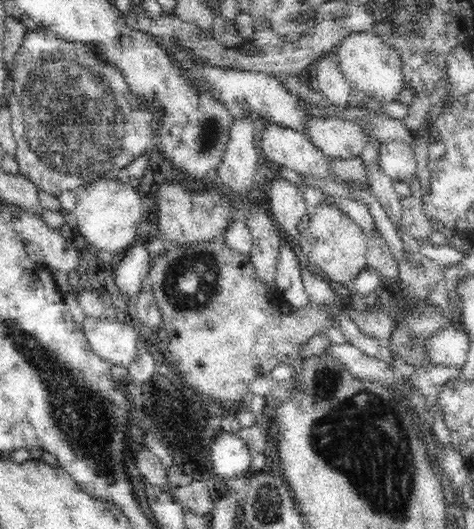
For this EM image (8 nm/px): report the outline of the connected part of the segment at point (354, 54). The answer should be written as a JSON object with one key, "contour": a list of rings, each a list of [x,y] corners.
{"contour":[[[376,31],[351,34],[336,48],[336,60],[343,75],[352,85],[370,97],[386,102],[398,102],[404,86],[401,50],[390,46]]]}

